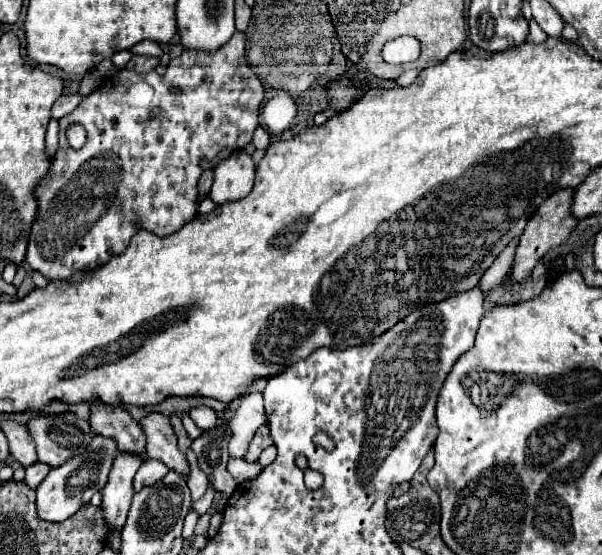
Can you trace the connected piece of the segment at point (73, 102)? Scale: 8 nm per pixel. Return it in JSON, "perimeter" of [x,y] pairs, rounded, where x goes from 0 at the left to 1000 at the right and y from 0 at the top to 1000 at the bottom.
{"perimeter":[[[108,169],[108,173],[101,173],[86,191],[85,211],[90,214],[105,213],[108,205],[121,202],[135,187],[135,180],[138,180],[138,173],[131,173],[131,169]]]}

